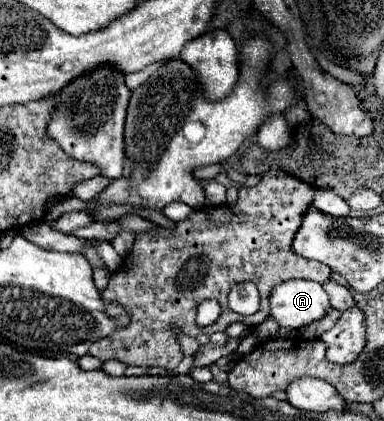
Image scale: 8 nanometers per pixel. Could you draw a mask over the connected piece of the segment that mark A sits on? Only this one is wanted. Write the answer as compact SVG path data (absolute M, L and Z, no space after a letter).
M295 279L273 289L271 317L285 329L301 329L319 321L331 309L329 295L321 283Z

